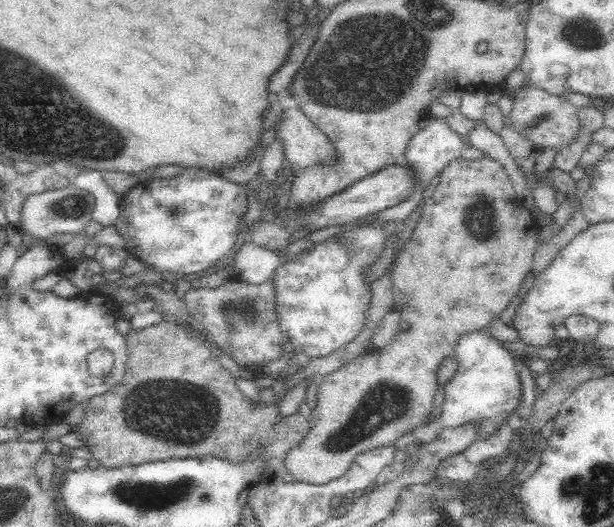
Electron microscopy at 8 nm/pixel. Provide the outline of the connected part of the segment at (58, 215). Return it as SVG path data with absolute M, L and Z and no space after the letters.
M74 184L45 190L38 194L32 194L26 202L24 202L24 210L22 210L22 218L20 218L20 227L24 227L26 231L40 239L45 239L52 233L76 233L80 229L84 229L88 222L92 221L92 214L95 212L96 195L90 190L78 188Z

